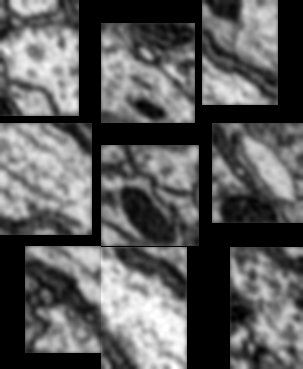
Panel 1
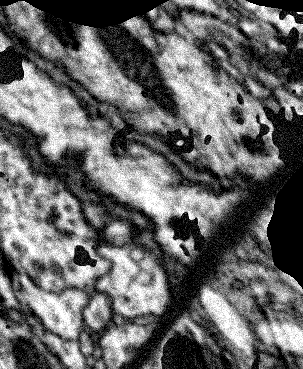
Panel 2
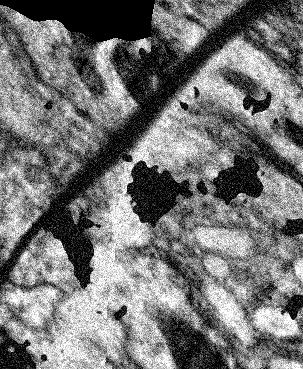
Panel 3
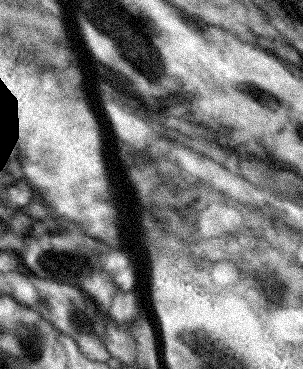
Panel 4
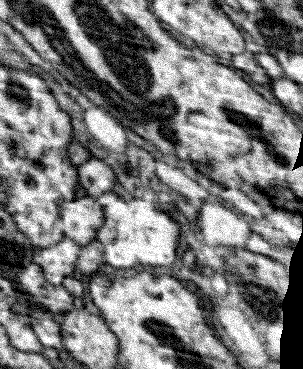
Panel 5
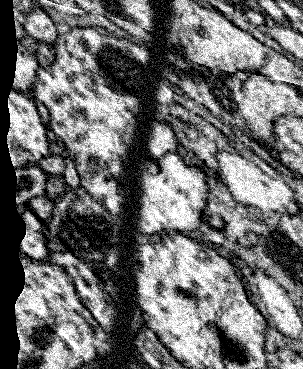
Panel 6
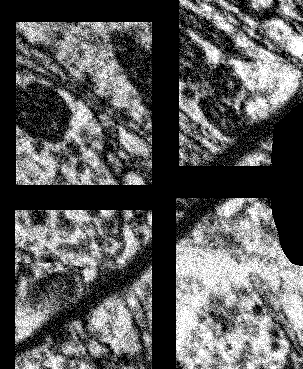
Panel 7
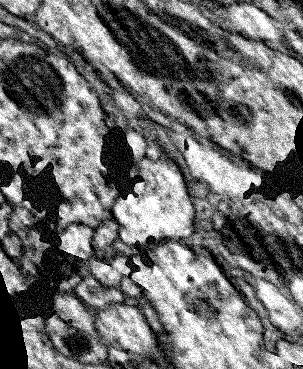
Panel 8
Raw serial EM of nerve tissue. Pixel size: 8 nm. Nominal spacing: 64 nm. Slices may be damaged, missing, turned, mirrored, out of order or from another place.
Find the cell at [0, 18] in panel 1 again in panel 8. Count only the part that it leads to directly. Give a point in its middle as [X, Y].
[106, 234]

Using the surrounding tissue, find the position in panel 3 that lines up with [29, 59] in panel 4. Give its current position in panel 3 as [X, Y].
[19, 136]

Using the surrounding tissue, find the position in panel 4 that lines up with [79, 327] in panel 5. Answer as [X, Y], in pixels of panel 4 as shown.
[142, 333]

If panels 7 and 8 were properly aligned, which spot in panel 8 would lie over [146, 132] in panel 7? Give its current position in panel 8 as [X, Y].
[139, 92]

